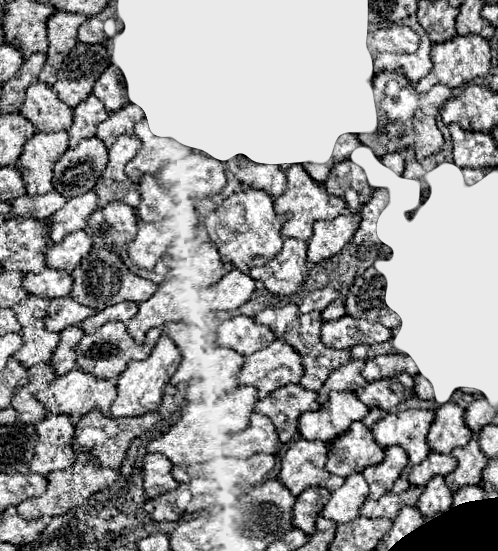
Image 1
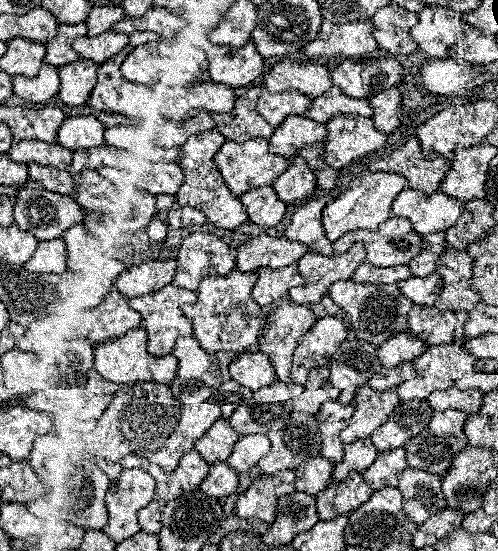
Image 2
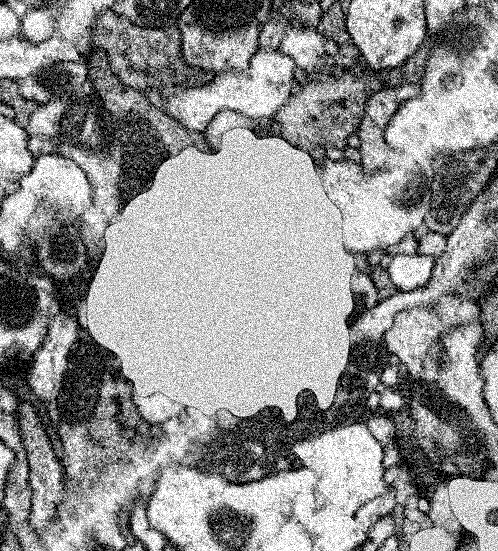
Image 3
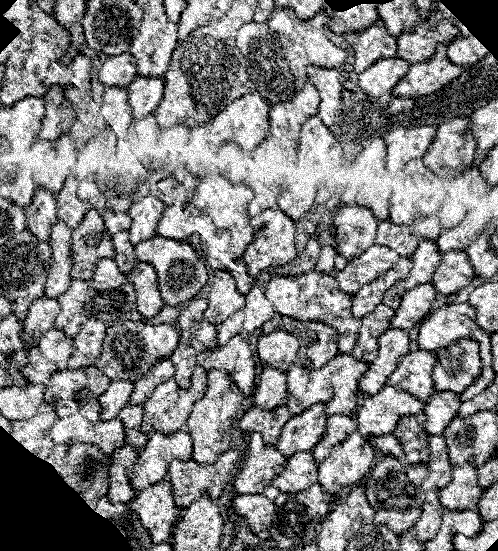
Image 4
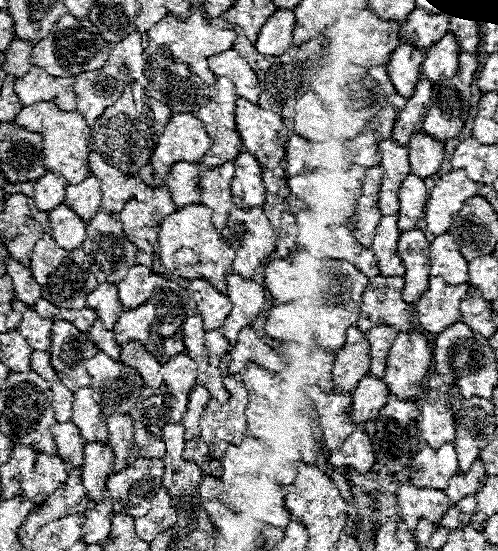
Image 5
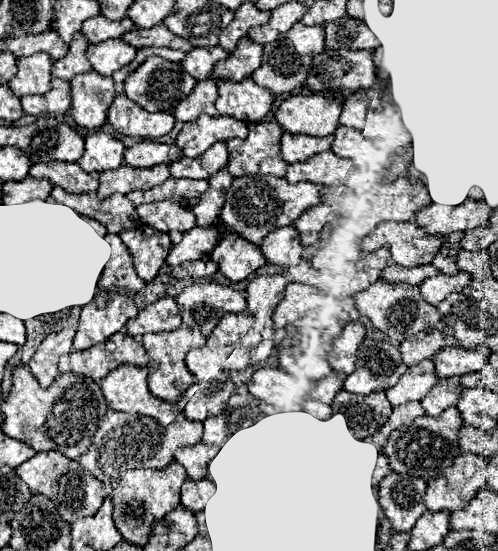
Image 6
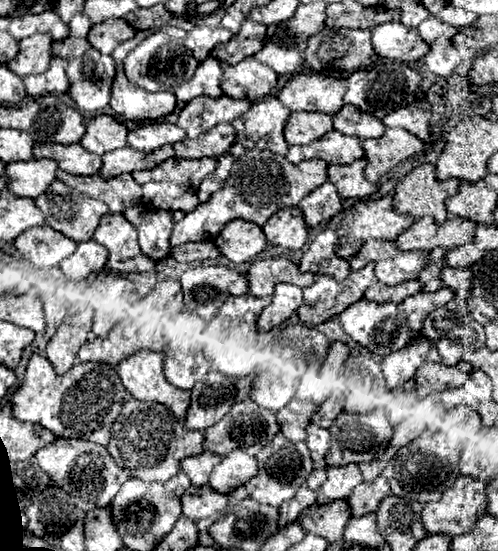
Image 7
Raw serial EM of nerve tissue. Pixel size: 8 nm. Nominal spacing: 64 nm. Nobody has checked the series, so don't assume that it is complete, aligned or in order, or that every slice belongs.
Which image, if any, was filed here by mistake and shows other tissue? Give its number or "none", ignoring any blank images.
3

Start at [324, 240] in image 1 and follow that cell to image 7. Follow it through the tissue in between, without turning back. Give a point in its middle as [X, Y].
[164, 299]

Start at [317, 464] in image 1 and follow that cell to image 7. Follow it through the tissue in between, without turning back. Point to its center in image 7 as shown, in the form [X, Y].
[249, 81]

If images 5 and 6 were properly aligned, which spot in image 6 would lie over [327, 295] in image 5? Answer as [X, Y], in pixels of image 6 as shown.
[261, 204]

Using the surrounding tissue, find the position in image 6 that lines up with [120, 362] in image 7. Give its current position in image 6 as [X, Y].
[103, 377]

